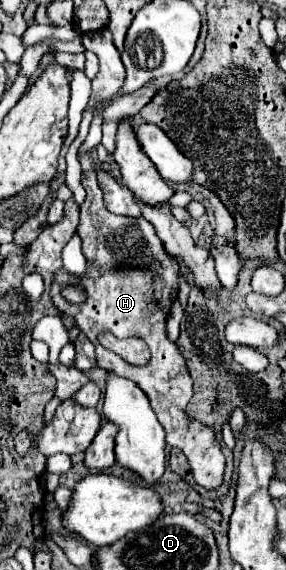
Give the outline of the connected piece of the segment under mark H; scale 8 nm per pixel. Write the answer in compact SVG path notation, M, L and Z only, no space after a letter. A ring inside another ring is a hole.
M87 262L87 274L79 280L79 284L87 290L89 298L85 304L69 304L63 296L61 296L61 288L69 282L69 284L77 284L75 276L71 276L65 268L57 270L51 282L51 300L55 304L55 308L59 312L65 312L69 316L73 316L75 324L81 328L81 332L85 332L85 336L95 344L95 354L97 354L97 366L113 372L117 376L123 376L127 380L133 380L151 400L151 408L157 414L157 420L161 422L163 430L165 430L165 440L167 446L171 448L181 448L183 454L187 456L195 482L215 490L221 486L223 482L223 472L225 472L225 456L221 452L221 446L215 438L215 432L211 426L199 422L199 420L191 420L185 412L185 406L189 404L191 396L193 396L193 380L189 376L183 352L179 350L179 346L175 342L169 340L167 336L167 318L169 312L163 310L157 302L157 298L153 296L153 280L157 278L157 274L149 268L127 268L127 266L117 266L117 268L107 268L101 272L101 268L97 264ZM95 328L109 328L113 334L129 334L129 336L141 336L151 352L151 358L145 366L133 366L129 362L125 362L121 356L109 352L107 348L103 348L97 342L97 332Z

